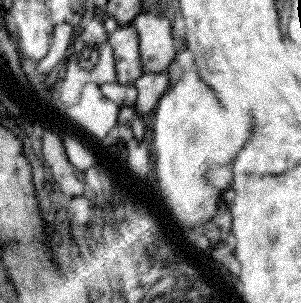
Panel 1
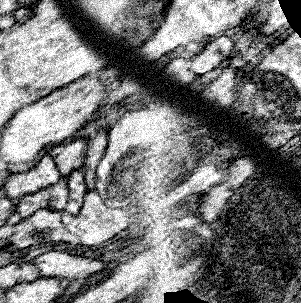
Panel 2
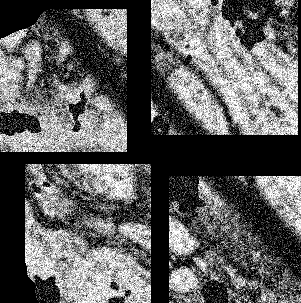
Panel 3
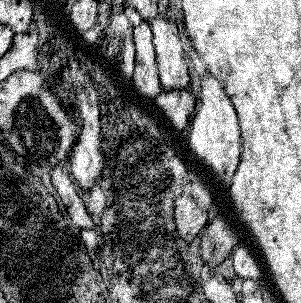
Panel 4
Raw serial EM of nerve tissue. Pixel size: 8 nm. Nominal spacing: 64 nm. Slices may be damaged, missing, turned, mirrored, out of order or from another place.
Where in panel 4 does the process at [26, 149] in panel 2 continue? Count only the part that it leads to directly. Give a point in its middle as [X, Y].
[215, 139]

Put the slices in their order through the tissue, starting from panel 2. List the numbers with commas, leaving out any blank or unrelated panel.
2, 4, 1, 3

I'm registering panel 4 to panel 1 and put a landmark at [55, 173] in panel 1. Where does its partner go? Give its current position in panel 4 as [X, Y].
[63, 203]

